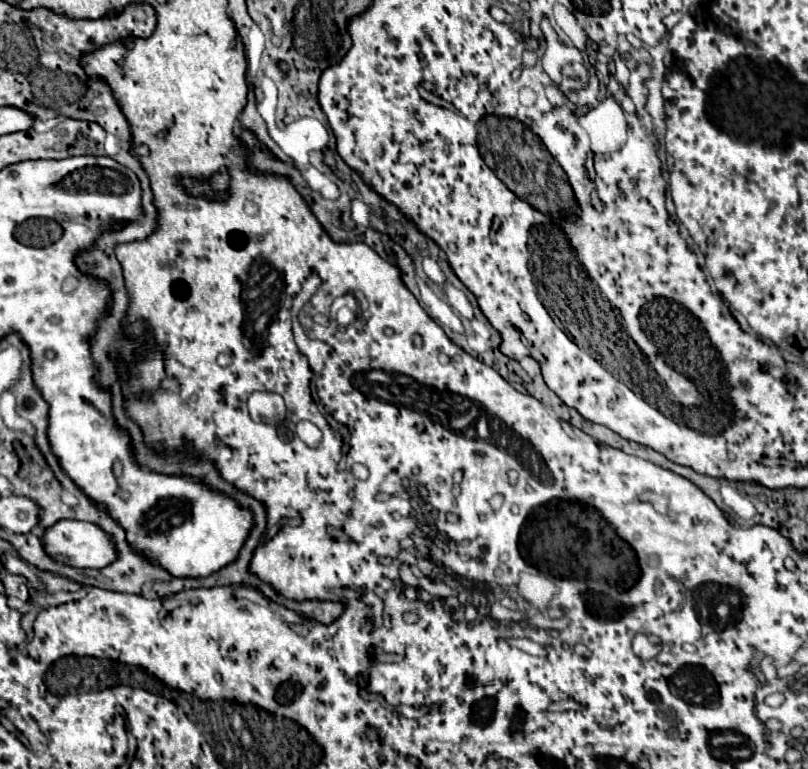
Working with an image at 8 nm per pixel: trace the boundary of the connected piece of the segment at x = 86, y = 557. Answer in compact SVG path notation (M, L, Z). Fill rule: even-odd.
M60 520L52 528L48 528L44 534L44 546L46 552L62 564L70 564L76 568L104 568L112 564L118 556L114 538L104 532L98 524L94 522L82 522L82 520Z

